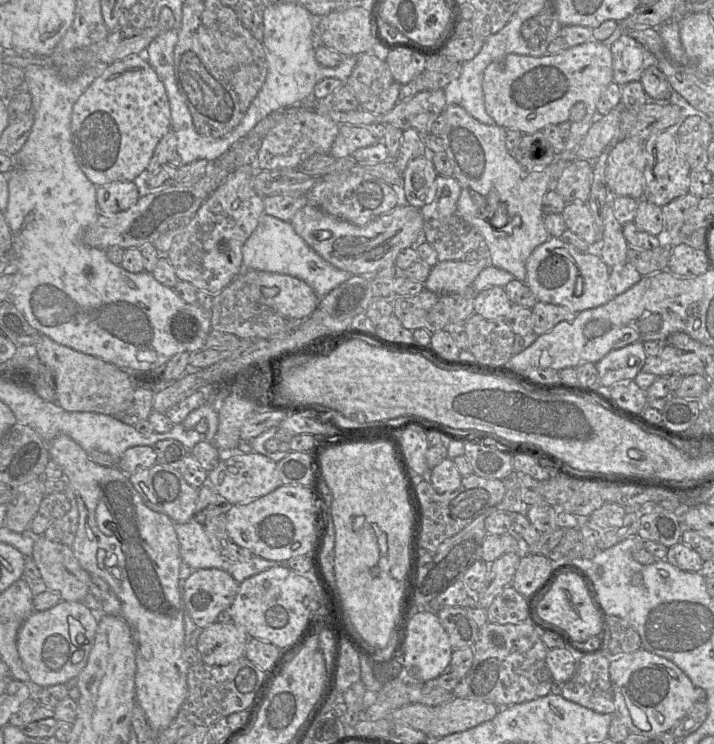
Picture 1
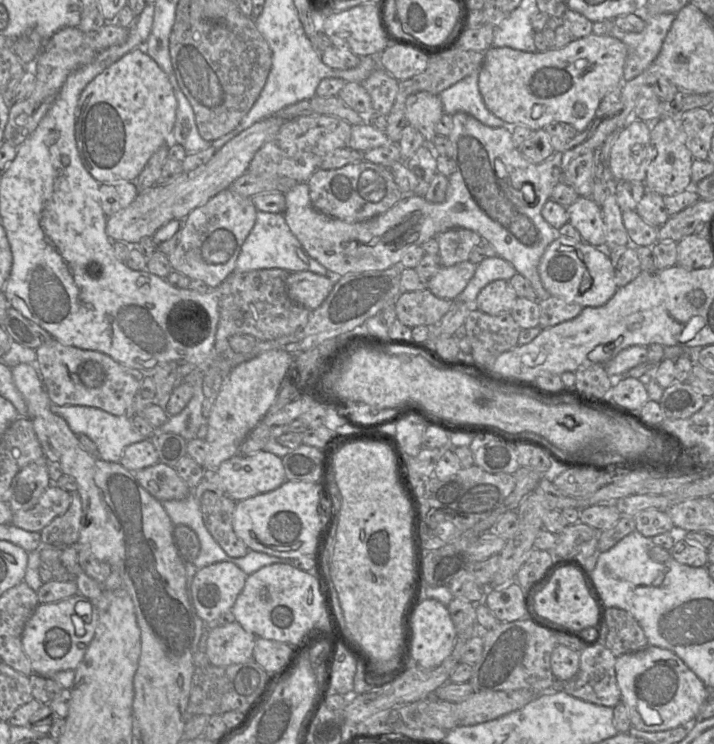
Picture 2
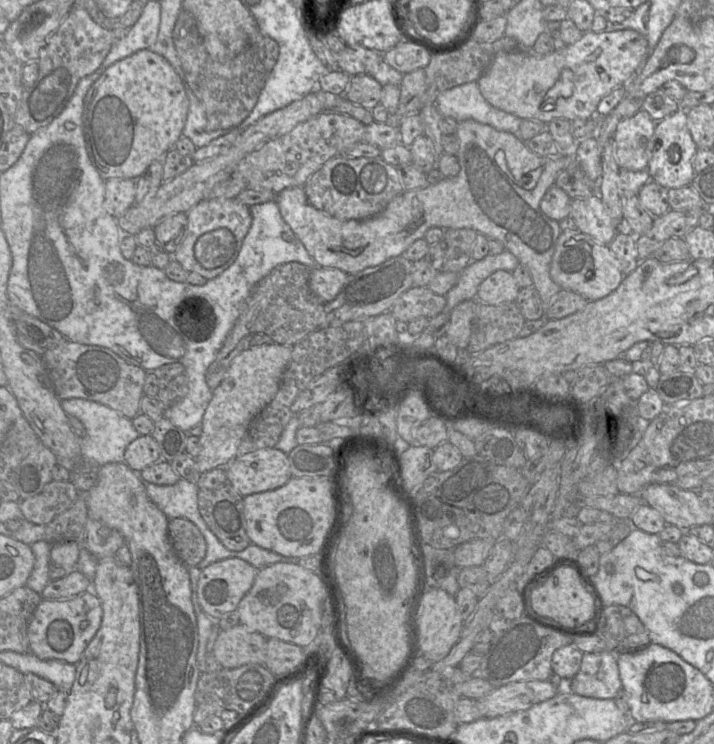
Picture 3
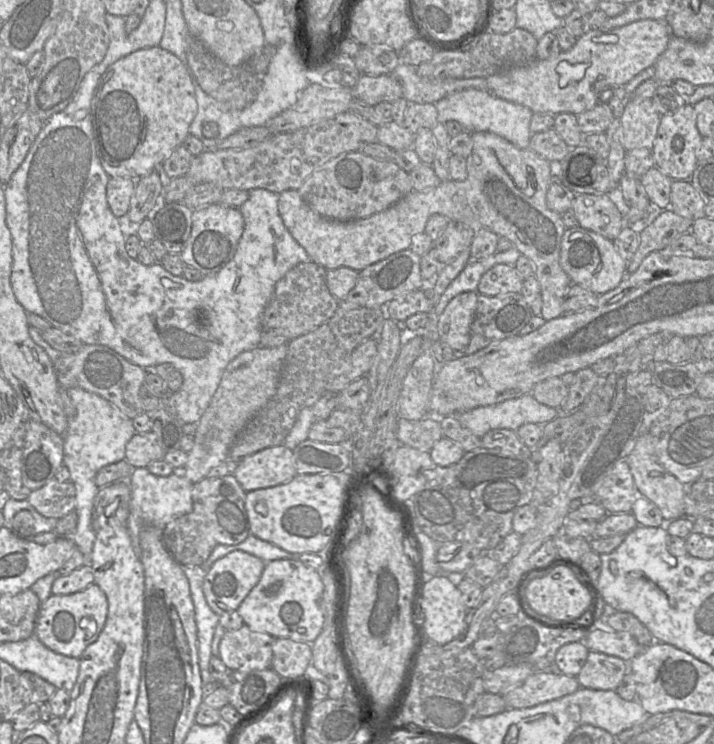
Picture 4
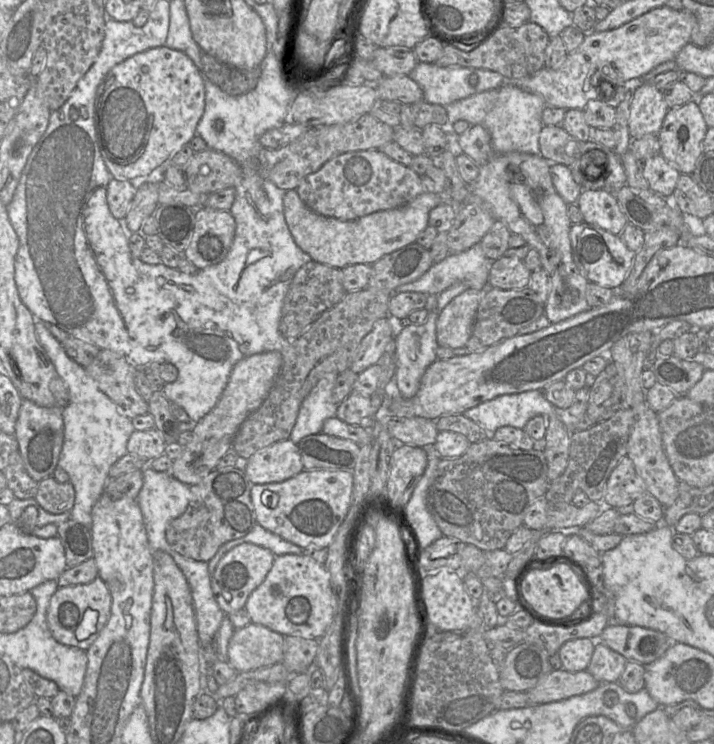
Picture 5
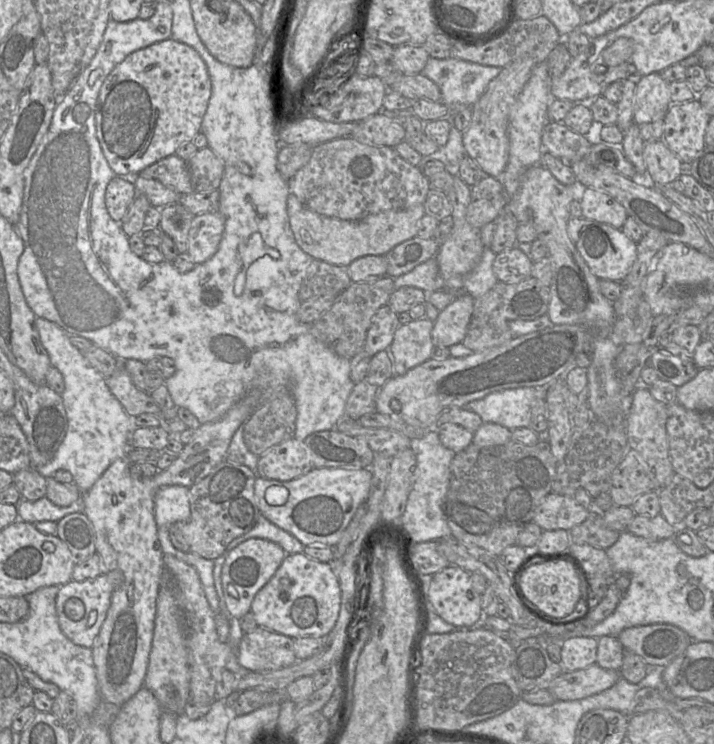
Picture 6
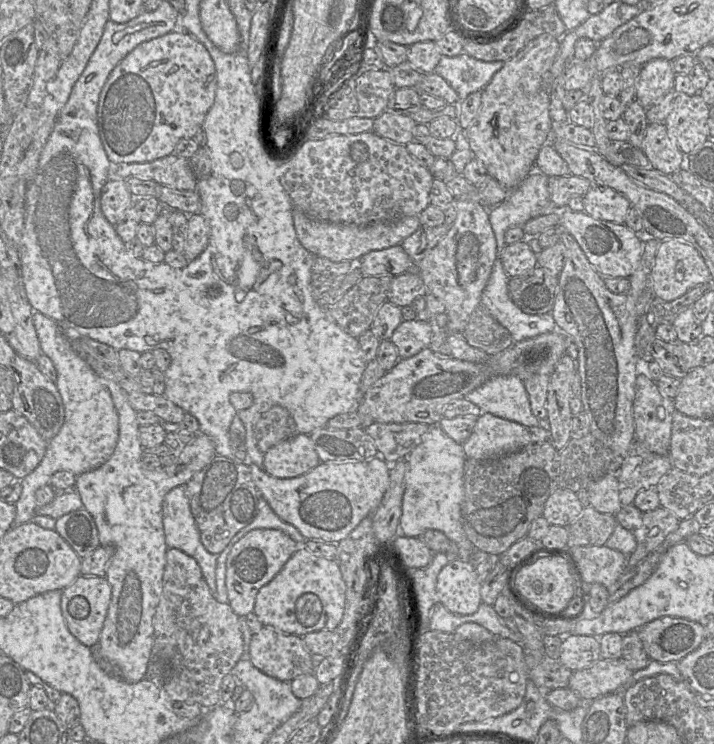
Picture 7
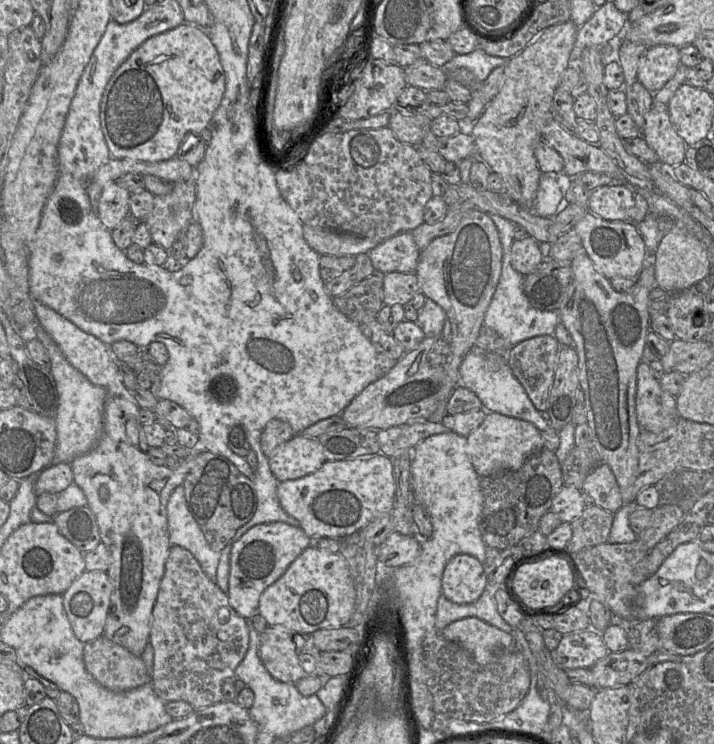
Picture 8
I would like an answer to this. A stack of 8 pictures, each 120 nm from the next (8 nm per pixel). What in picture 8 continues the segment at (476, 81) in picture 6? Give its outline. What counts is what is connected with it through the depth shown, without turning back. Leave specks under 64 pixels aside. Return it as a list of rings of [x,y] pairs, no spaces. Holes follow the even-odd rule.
[[[477,48],[476,50],[472,51],[468,54],[456,54],[445,66],[441,67],[444,68],[447,72],[447,79],[448,79],[448,72],[450,70],[457,70],[459,68],[466,68],[475,76],[475,78],[479,82],[483,82],[487,79],[489,74],[498,66],[505,65],[507,60],[506,58],[498,57],[498,56],[491,56],[487,54],[483,49]]]

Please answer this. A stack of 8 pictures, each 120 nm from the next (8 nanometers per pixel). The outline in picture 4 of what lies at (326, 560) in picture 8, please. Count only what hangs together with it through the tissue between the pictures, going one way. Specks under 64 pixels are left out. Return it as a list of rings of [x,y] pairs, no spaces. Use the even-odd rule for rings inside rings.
[[[273,560],[266,562],[259,582],[237,611],[253,631],[267,633],[276,639],[291,639],[312,646],[324,625],[324,613],[321,609],[323,592],[324,584],[316,569],[304,565],[299,560]]]

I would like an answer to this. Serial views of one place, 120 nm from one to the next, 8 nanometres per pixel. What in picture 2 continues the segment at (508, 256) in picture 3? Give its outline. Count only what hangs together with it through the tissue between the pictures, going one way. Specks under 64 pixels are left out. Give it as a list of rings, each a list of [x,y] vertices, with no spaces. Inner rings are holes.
[[[486,256],[476,265],[473,277],[456,300],[474,305],[477,295],[483,287],[494,280],[509,281],[516,273],[516,269],[506,259],[500,256]]]

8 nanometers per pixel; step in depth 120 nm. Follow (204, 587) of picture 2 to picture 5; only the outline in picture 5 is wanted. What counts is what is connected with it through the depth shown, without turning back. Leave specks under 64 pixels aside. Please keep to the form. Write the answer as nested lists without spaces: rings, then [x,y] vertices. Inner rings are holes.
[[[242,543],[220,559],[211,577],[211,586],[218,605],[226,615],[245,607],[251,593],[265,580],[275,557],[264,547],[253,543]]]

